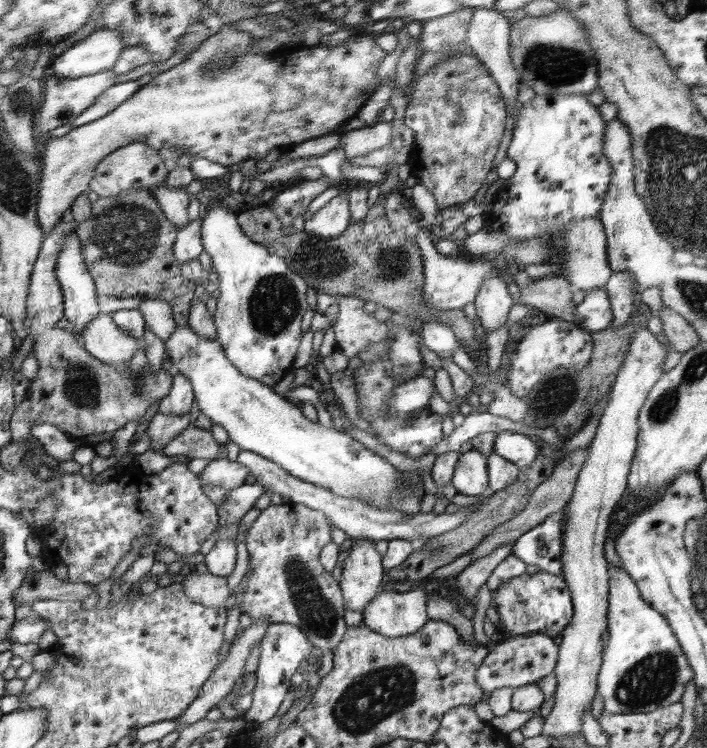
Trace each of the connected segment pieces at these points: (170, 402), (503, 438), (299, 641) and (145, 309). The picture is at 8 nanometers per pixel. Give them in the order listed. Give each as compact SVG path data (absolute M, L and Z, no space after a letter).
M174 371L171 389L160 401L158 411L177 415L190 413L194 399L195 394L190 379L182 372Z
M504 430L494 439L494 453L513 462L519 469L530 468L538 456L536 440L525 434Z
M272 623L259 642L260 656L255 671L256 686L252 692L252 705L242 718L247 724L260 724L275 716L278 707L290 694L291 678L298 672L300 662L313 655L313 644L298 626L289 623Z
M152 297L142 298L140 302L139 311L143 314L147 328L150 328L160 340L168 340L177 329L171 303Z

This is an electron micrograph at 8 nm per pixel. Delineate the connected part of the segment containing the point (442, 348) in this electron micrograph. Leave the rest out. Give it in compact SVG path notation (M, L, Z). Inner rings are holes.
M428 321L422 324L422 337L427 348L438 355L440 360L452 360L459 346L455 332L443 322Z

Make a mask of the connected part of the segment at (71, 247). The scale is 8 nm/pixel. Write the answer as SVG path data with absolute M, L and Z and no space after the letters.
M75 230L65 237L63 252L59 254L58 268L55 273L58 275L60 286L63 287L63 311L64 318L68 319L70 330L74 335L80 336L84 329L98 317L100 306L98 305L98 288L95 286L95 279L89 272L86 265L86 257L82 253L82 241Z

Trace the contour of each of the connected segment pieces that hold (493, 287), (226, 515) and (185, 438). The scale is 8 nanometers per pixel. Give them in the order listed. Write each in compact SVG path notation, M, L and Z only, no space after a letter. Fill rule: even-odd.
M492 276L483 283L474 301L476 314L481 325L490 332L506 326L509 312L514 306L512 295L508 291L503 276Z
M244 483L238 488L231 489L227 501L218 506L219 526L241 520L248 510L253 508L262 493L269 493L261 484Z
M196 426L186 427L175 439L164 445L161 452L166 456L190 456L193 458L214 458L219 444L209 430Z

